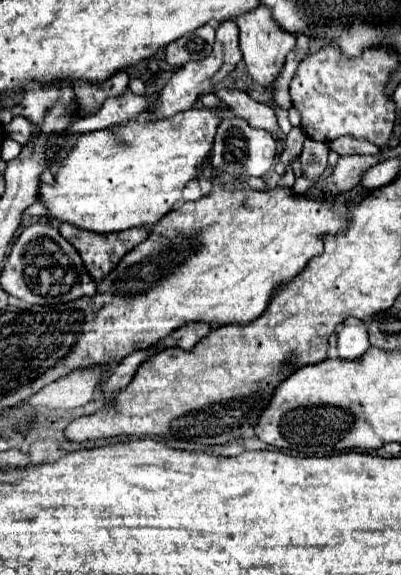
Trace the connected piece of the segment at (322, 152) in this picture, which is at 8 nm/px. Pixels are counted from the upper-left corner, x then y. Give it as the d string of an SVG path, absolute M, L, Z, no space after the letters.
M305 138L305 146L299 156L301 176L295 180L291 192L305 194L321 178L321 174L327 168L327 154L329 154L327 142L317 142L317 140Z

